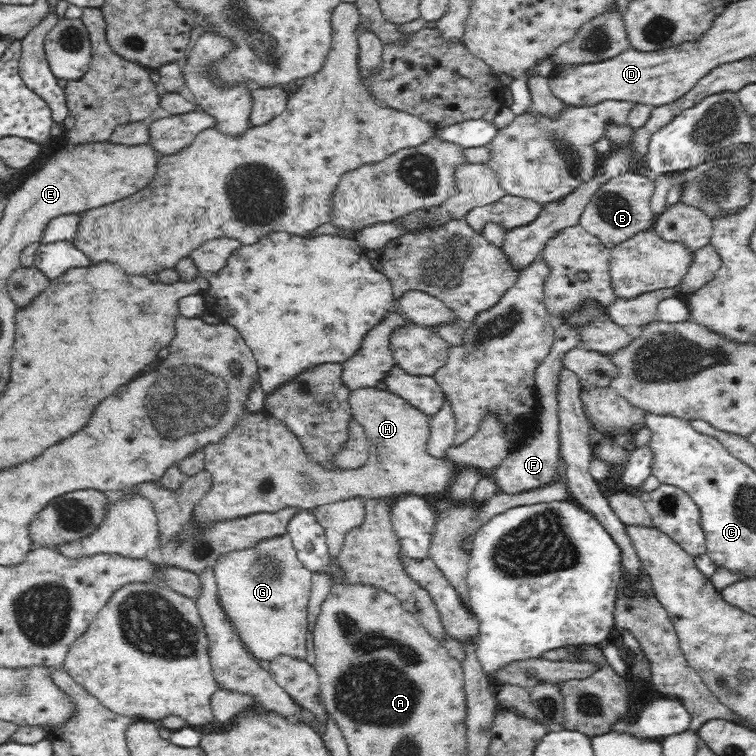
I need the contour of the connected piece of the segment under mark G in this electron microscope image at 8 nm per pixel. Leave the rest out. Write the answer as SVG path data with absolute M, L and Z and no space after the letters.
M287 535L264 540L258 547L230 552L214 568L220 604L239 639L255 658L270 660L276 653L306 657L307 604L311 570L300 561Z

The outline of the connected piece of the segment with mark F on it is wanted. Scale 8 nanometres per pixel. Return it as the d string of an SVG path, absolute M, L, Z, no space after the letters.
M557 325L553 334L554 342L549 356L536 368L533 376L534 395L539 400L538 414L539 423L533 435L521 446L510 454L506 460L494 471L498 477L500 492L524 493L530 490L538 490L550 484L560 482L560 455L559 455L559 400L558 388L562 382L562 363L560 356L563 352L578 346L577 336L571 328Z

